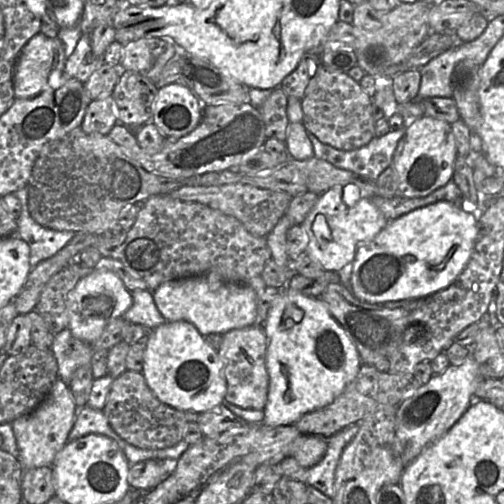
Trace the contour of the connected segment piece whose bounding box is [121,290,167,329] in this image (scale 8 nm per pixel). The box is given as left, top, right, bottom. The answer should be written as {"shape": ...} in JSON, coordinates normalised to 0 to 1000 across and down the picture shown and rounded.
{"shape":[[[266,575],[260,579],[262,607],[244,623],[246,635],[306,653],[331,639],[315,619],[298,575]]]}

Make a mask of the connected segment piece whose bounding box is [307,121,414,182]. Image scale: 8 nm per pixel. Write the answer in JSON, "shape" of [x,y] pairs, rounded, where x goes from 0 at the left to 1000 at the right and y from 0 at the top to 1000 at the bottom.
{"shape":[[[802,240],[794,256],[756,272],[744,270],[730,286],[696,300],[673,298],[643,286],[615,262],[609,262],[609,268],[621,288],[623,312],[694,339],[728,359],[746,361],[752,347],[776,331],[790,282],[813,250],[813,242],[821,240]]]}

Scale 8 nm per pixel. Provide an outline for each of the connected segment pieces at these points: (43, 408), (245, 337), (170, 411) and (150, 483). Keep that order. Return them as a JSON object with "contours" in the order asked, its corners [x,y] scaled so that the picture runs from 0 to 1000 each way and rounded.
{"contours":[[[[113,752],[89,794],[62,819],[30,831],[22,843],[38,891],[46,933],[101,927],[111,901],[133,879],[151,831],[151,802],[133,764]]],[[[514,641],[460,653],[440,665],[440,679],[431,700],[442,720],[442,740],[450,758],[446,796],[482,812],[524,812],[534,764],[528,688],[530,671],[520,643]]],[[[252,734],[228,752],[202,813],[224,855],[274,889],[335,889],[359,875],[367,859],[367,817],[315,796],[294,768],[282,738]]],[[[296,911],[258,923],[254,960],[276,974],[298,974],[341,940],[351,915]]]]}

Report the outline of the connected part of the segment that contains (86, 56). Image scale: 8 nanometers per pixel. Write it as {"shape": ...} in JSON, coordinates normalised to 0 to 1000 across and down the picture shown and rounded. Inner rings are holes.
{"shape":[[[165,65],[145,105],[131,115],[127,145],[169,167],[179,149],[192,139],[204,123],[204,113],[188,111],[181,97],[181,67]]]}

